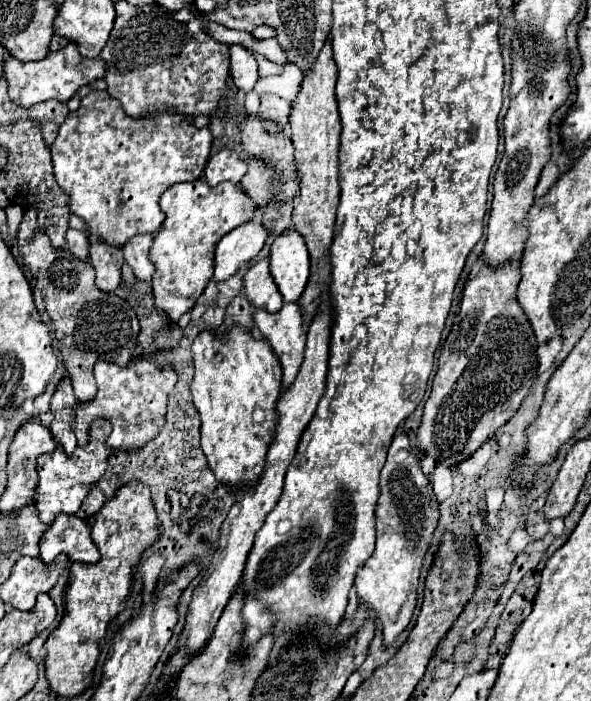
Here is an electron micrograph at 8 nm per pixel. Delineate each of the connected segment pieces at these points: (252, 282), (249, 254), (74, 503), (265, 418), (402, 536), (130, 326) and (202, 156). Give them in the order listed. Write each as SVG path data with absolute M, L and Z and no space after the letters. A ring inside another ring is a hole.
M268 260L256 262L246 274L244 274L244 292L250 304L256 308L262 308L266 312L278 312L284 304L282 294L278 292L270 270Z
M250 220L228 232L218 244L214 254L214 282L234 276L240 268L254 260L266 242L268 232L258 220Z
M98 426L98 430L92 430L90 432L90 442L88 446L84 448L76 448L72 456L66 456L64 450L58 446L50 456L40 456L38 462L36 462L36 470L38 470L38 476L40 476L40 482L38 482L38 490L36 490L36 510L38 510L38 516L40 520L50 526L54 522L54 518L58 514L76 514L80 510L80 504L82 500L88 496L88 492L92 490L92 486L104 476L104 470L106 470L106 460L108 460L108 450L104 446L104 430L102 426Z
M232 324L226 334L202 330L192 344L192 362L196 368L192 398L202 420L202 450L208 458L208 466L224 484L252 484L264 468L270 432L276 426L276 400L282 390L282 368L278 356L264 338L254 338L240 324Z
M404 434L394 436L388 448L388 460L380 472L380 498L376 504L376 548L356 576L356 594L360 602L364 602L376 614L376 620L382 626L382 642L386 648L394 644L394 640L406 630L406 626L412 620L416 608L416 590L418 590L422 560L430 548L430 540L438 524L438 502L428 484L428 478L420 470L418 456L420 452L410 448L410 442Z
M36 208L24 212L18 230L18 250L46 302L46 314L54 328L56 348L62 354L64 368L72 380L74 396L80 404L86 404L94 400L96 394L92 368L100 356L106 358L106 354L110 354L110 362L116 362L118 366L128 366L134 358L140 332L138 318L124 298L106 294L94 286L94 268L90 262L82 262L68 250L54 250L50 246L48 236L42 234L36 224L36 214Z
M90 92L88 96L82 98L82 104L76 112L70 112L66 122L62 124L60 132L58 132L58 138L54 140L54 144L50 146L52 150L52 162L54 162L54 178L58 182L58 186L68 194L68 206L70 206L70 212L78 214L84 222L86 222L86 228L88 228L88 234L94 236L96 240L100 242L106 242L110 246L124 246L130 238L138 236L138 234L156 234L160 228L162 228L162 210L158 206L158 200L160 196L164 194L166 188L170 188L172 184L178 184L178 182L192 182L196 178L200 178L204 166L206 166L206 160L210 156L210 146L212 146L212 134L208 128L196 128L188 122L182 122L182 116L180 114L154 114L150 118L132 118L128 116L120 102L116 102L116 98L110 98L108 92Z

